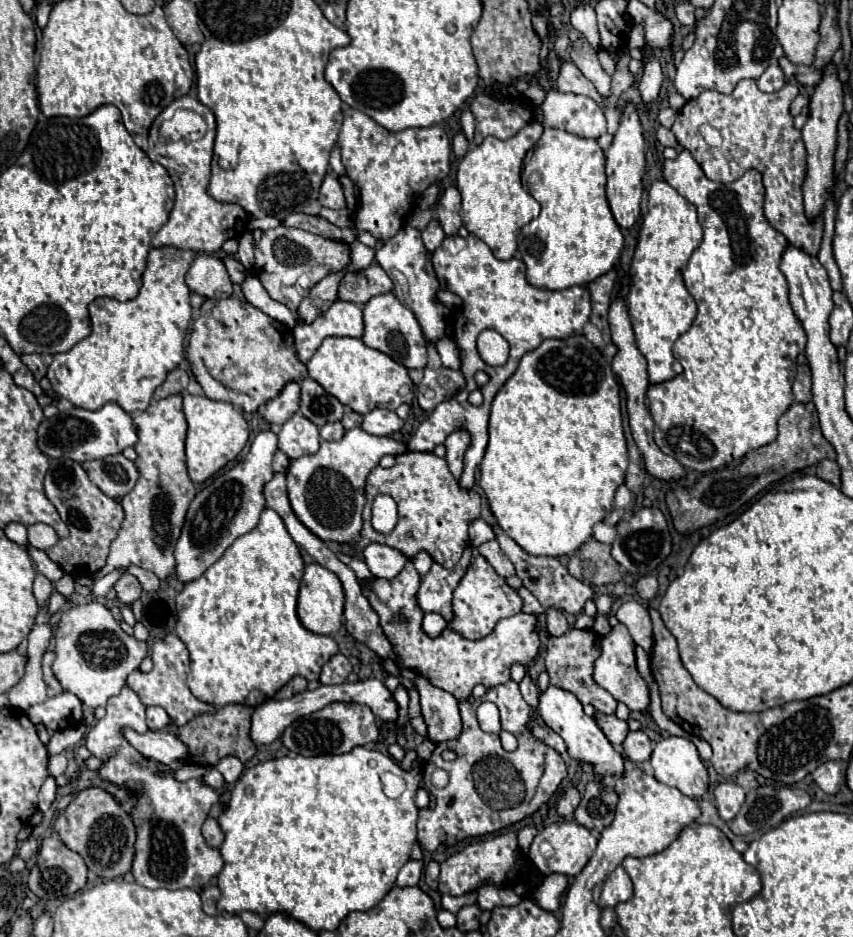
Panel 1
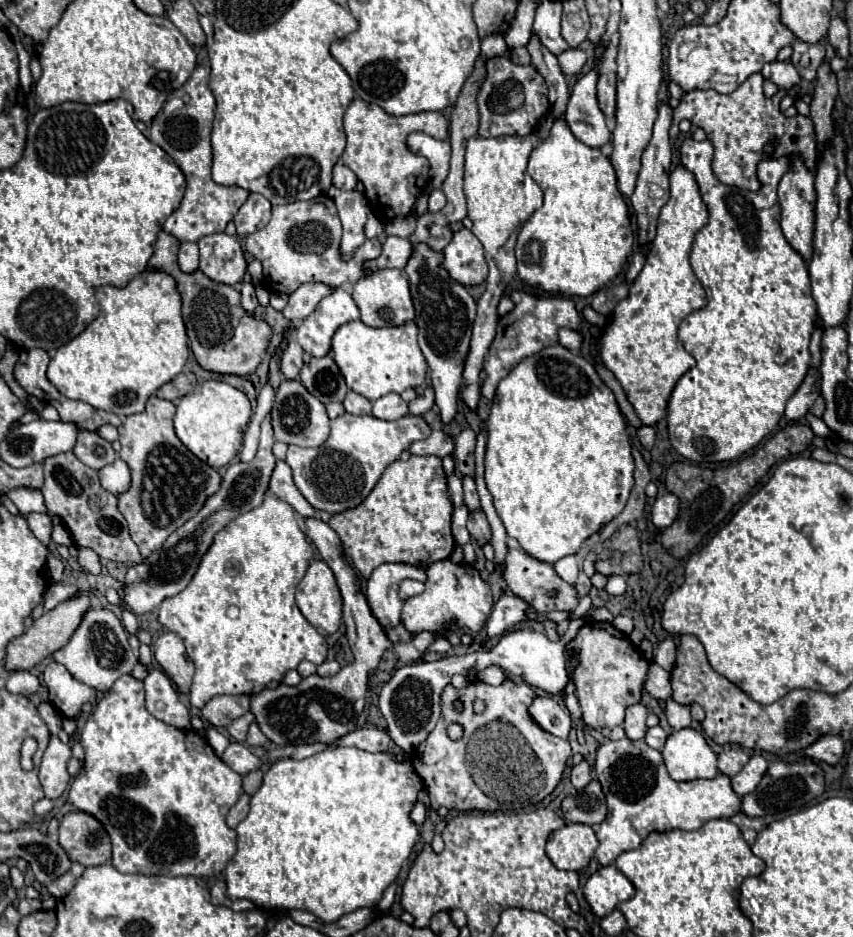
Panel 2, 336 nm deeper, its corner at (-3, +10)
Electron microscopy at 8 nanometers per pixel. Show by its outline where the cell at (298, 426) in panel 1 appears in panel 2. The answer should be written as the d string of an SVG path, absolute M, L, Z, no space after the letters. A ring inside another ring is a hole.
M299 379L281 381L271 409L271 425L273 425L275 439L287 445L317 447L317 445L323 445L325 439L329 437L329 417L327 417L325 405L317 397L313 397L305 389L305 385L301 385Z

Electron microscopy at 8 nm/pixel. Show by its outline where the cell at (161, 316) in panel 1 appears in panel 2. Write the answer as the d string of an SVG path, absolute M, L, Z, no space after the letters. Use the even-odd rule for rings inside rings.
M153 271L141 273L131 279L125 287L99 287L95 299L101 307L99 317L87 325L73 341L59 347L55 357L47 367L47 379L57 387L57 391L67 399L77 399L89 403L95 409L103 409L115 415L133 415L145 409L145 401L155 395L155 391L177 377L189 357L187 333L181 317L181 297L171 275Z

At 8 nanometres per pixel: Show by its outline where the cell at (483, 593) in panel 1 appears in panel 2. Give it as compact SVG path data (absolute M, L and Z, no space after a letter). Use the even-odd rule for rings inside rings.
M479 509L479 511L471 511L469 513L469 521L467 521L467 529L471 533L471 537L483 545L491 539L491 529L489 529L489 523L487 523L487 517L485 513Z

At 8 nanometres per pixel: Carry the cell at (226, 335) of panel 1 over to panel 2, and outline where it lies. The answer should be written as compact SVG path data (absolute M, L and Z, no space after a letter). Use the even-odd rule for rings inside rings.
M159 231L157 243L155 243L155 253L149 259L147 271L163 271L175 279L177 289L181 293L181 301L183 301L183 321L185 321L187 337L189 337L197 363L207 371L251 375L257 369L257 365L261 363L261 357L267 349L267 343L271 337L271 327L255 317L249 317L241 309L239 291L235 287L217 283L217 281L209 279L205 273L201 273L199 269L193 273L183 273L177 265L179 245L181 243L173 235Z

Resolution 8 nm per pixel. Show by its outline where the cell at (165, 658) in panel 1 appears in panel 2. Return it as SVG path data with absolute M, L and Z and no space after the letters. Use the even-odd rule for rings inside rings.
M165 631L153 643L153 655L163 673L177 685L181 693L189 693L193 679L193 661L185 653L185 645L177 633Z

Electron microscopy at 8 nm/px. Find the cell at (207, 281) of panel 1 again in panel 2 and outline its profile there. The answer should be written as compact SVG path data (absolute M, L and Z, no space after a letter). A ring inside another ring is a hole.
M213 233L209 237L203 237L197 245L201 251L199 269L207 277L225 285L241 283L247 271L247 261L235 235Z

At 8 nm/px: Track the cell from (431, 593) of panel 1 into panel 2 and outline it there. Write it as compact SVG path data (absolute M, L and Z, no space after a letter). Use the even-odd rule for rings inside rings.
M445 559L429 565L425 591L405 601L401 621L411 635L417 635L421 631L435 633L441 629L463 629L463 627L477 633L485 625L491 607L493 607L491 589L481 579L477 569L465 563L453 563Z

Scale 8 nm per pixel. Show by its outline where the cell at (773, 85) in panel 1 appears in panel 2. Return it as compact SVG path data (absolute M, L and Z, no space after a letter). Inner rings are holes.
M773 61L773 63L765 65L761 73L763 73L765 79L771 79L779 89L785 89L785 91L801 81L797 69L789 61L783 61L783 63L781 61Z

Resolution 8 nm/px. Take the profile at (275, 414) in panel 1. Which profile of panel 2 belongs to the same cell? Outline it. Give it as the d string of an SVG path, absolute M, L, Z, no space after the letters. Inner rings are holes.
M291 337L287 341L287 345L285 345L285 349L281 351L279 369L281 369L281 373L283 373L285 379L297 379L299 377L299 371L301 371L301 365L303 365L303 349Z

